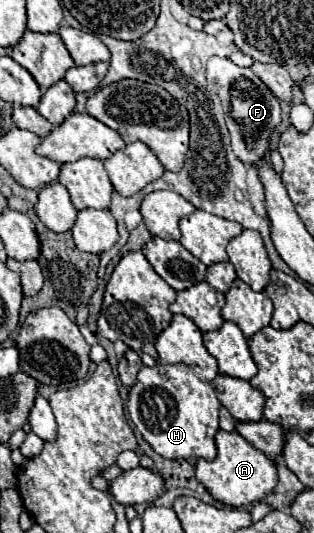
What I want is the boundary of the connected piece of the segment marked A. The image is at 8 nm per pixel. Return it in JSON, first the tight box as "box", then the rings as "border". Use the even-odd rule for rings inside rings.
{"box":[195,430,279,508],"border":[[[219,430],[215,436],[215,442],[217,442],[217,458],[213,462],[199,460],[195,466],[197,480],[209,490],[209,494],[215,500],[233,508],[245,508],[273,494],[279,482],[279,476],[277,476],[275,462],[269,456],[253,448],[253,444],[249,444],[239,432]]]}

